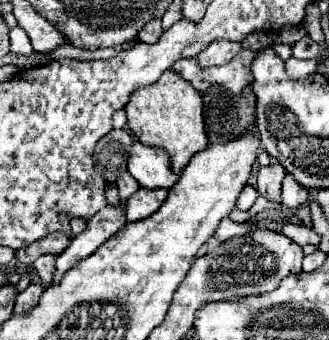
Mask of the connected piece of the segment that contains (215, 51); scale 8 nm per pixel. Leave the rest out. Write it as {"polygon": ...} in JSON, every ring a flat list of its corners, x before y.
{"polygon":[[216,39,214,43,210,43,198,57,198,65,200,67,218,67,218,65,226,65,232,57,236,57,236,53,242,49,240,43,234,41,226,41,226,39]]}

